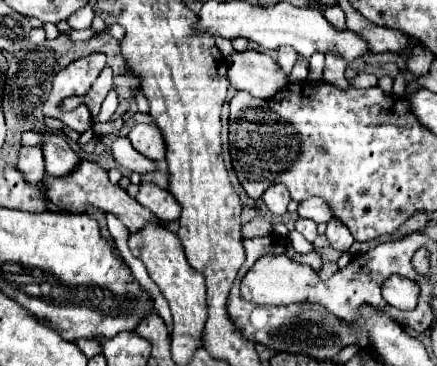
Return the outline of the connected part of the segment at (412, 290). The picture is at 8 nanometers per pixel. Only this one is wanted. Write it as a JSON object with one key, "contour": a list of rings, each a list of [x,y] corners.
{"contour":[[[390,276],[382,284],[384,300],[398,310],[414,310],[418,302],[418,292],[418,284],[400,276]]]}

